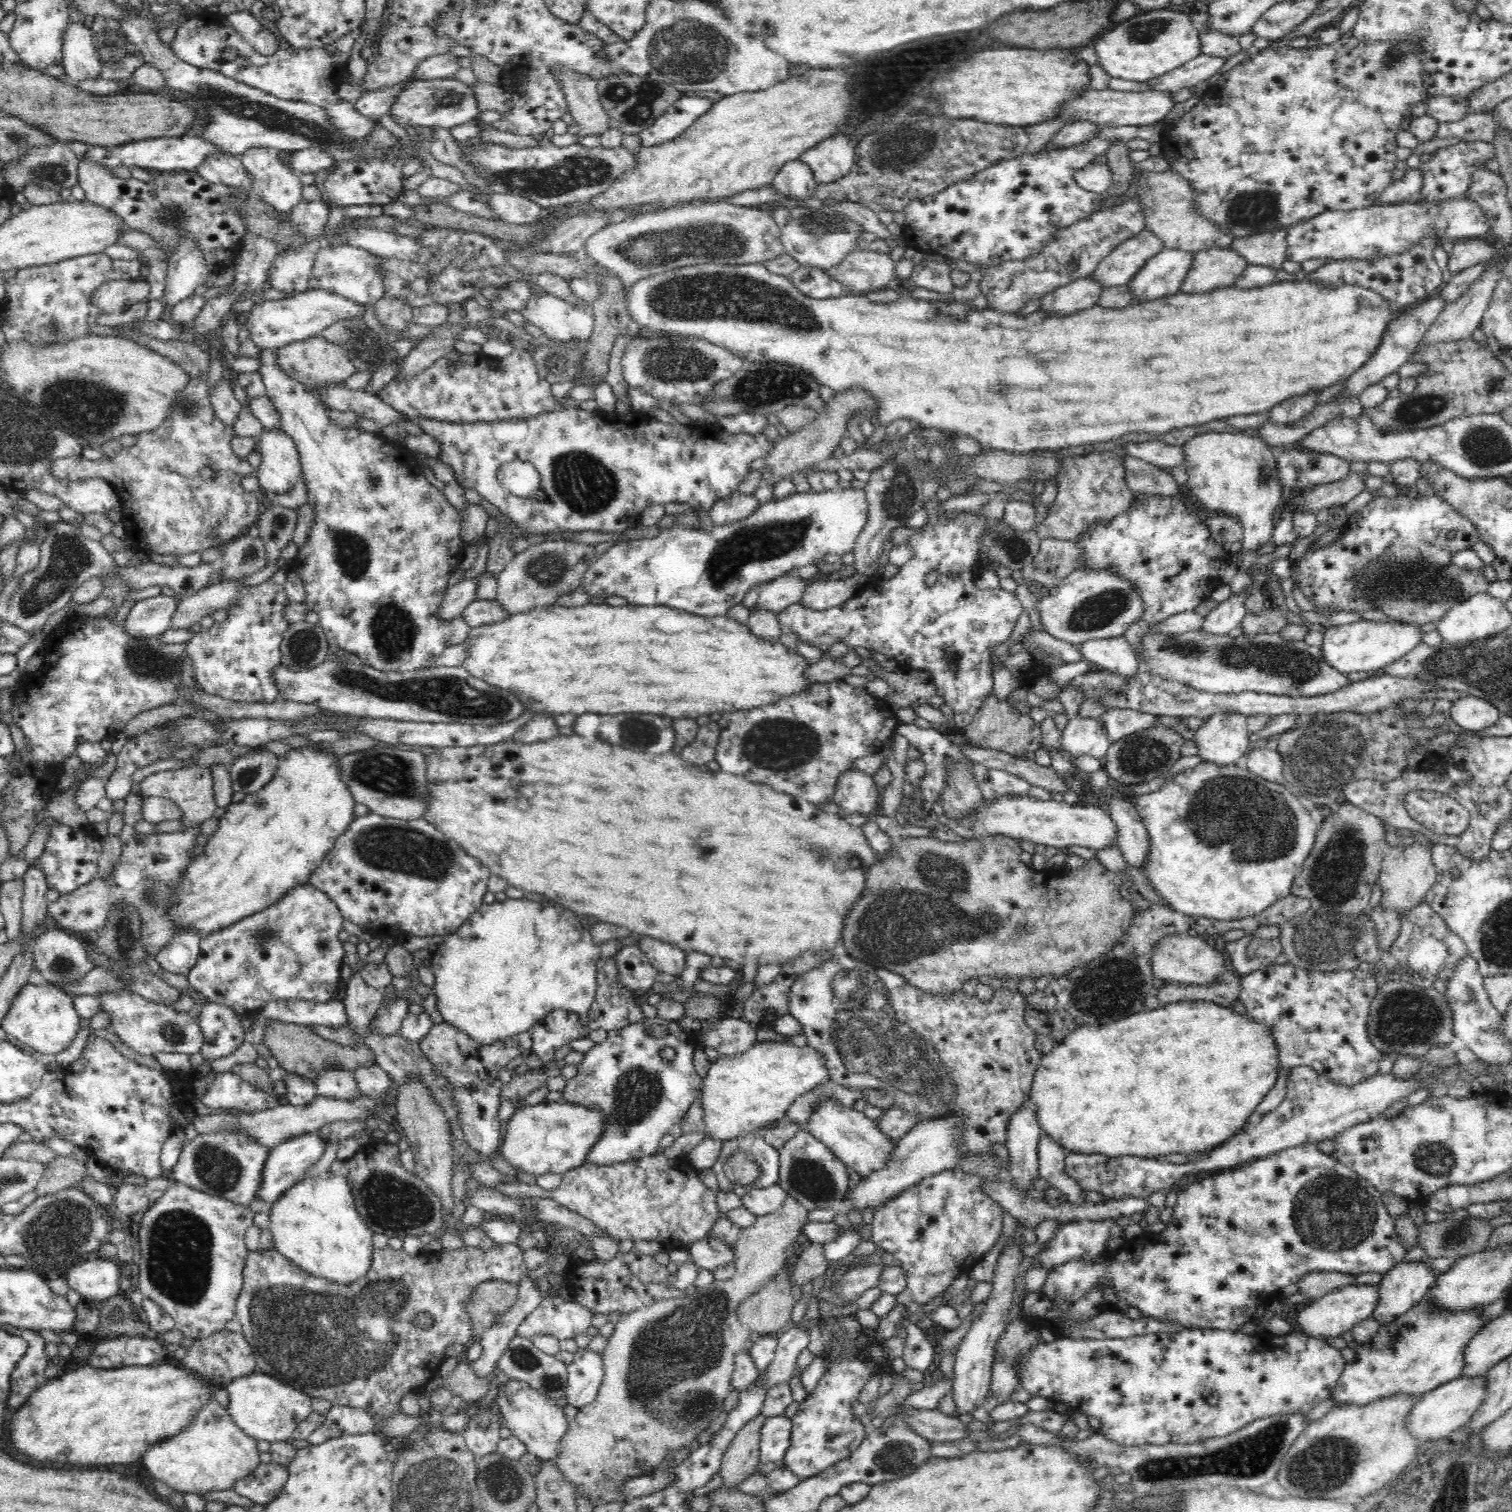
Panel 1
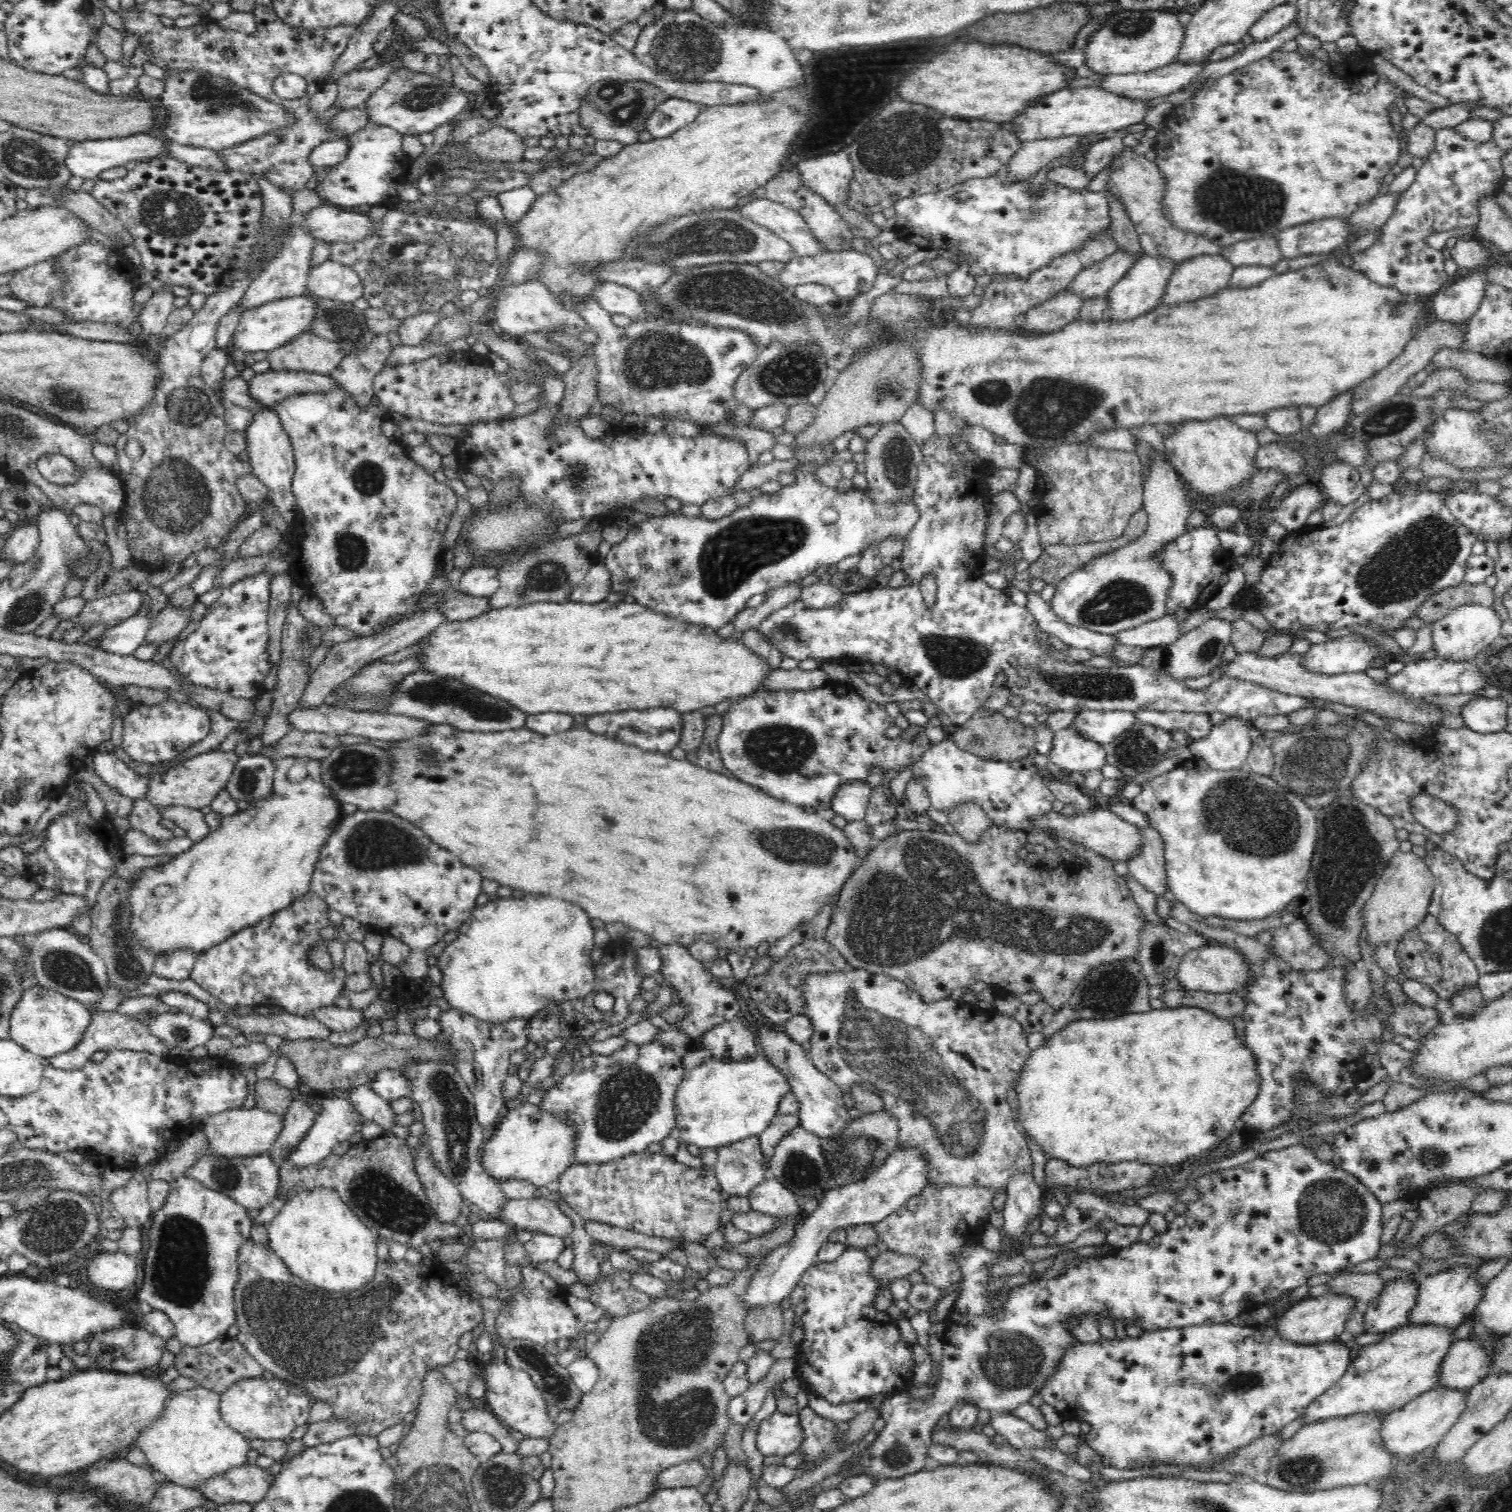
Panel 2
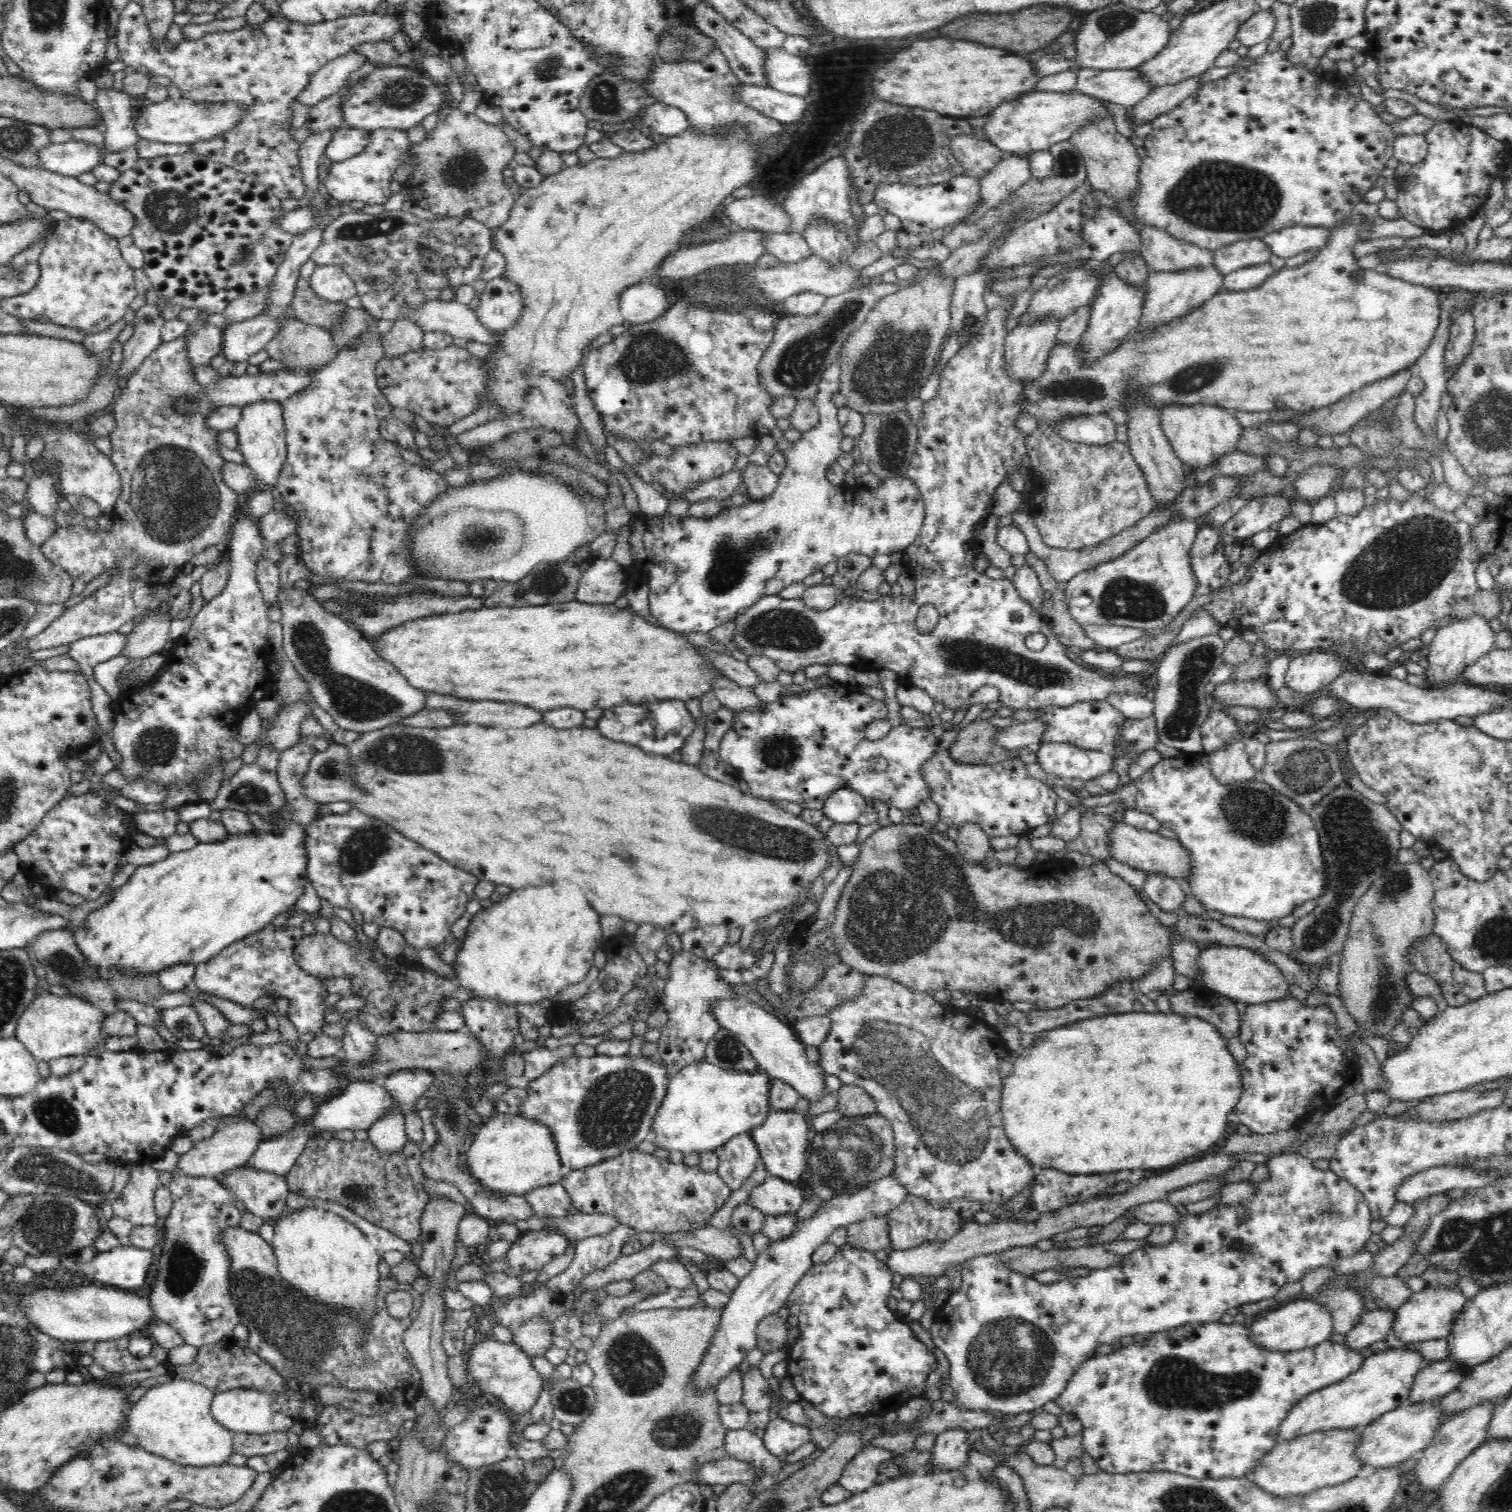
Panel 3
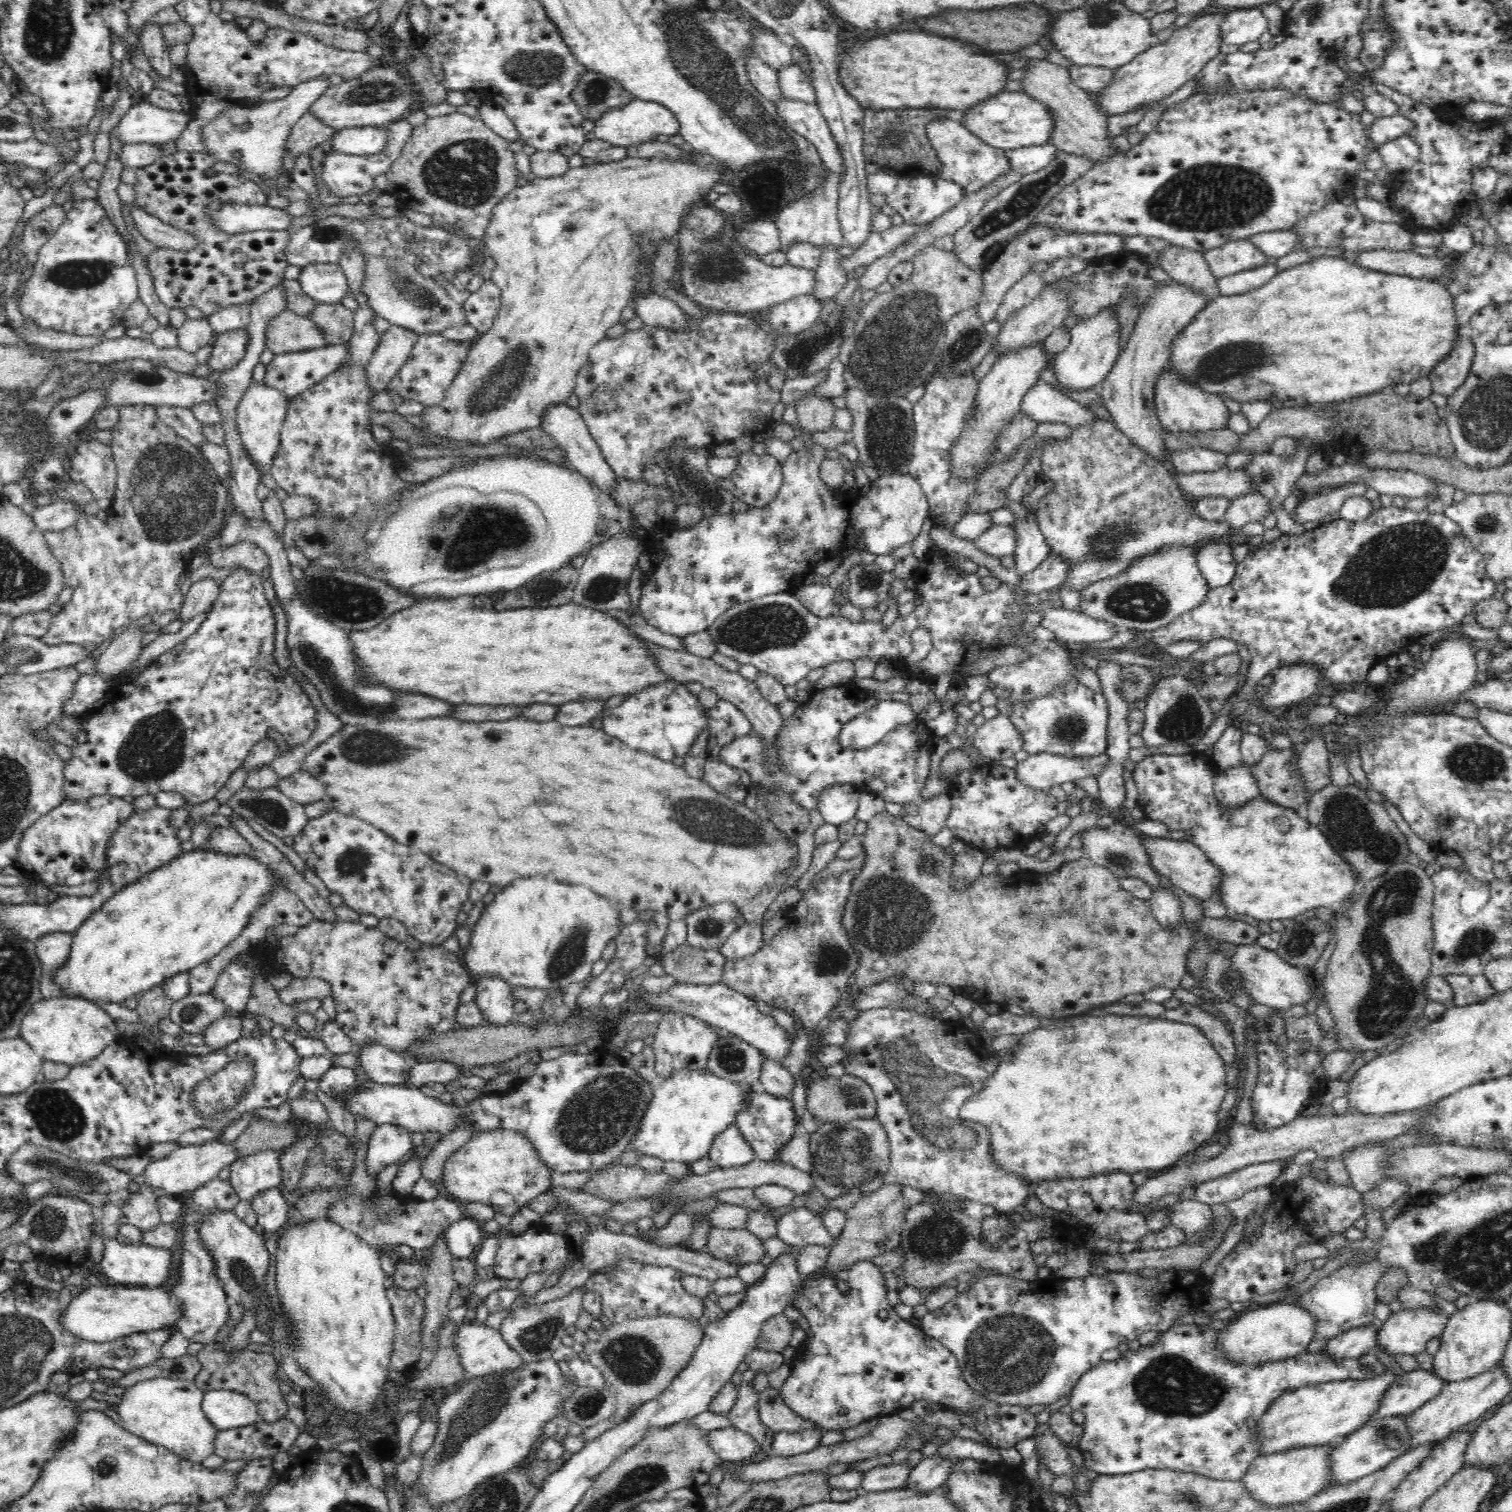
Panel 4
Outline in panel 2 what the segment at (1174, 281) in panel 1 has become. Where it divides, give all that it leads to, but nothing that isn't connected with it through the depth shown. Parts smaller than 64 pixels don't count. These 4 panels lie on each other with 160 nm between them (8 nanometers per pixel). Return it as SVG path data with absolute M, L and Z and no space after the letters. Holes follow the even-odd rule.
M1144 254L1132 265L1132 268L1122 277L1122 280L1119 280L1118 284L1111 288L1108 294L1111 305L1106 316L1114 320L1132 320L1136 316L1146 314L1152 308L1156 308L1166 294L1168 281L1177 266L1178 262L1174 262L1167 256Z

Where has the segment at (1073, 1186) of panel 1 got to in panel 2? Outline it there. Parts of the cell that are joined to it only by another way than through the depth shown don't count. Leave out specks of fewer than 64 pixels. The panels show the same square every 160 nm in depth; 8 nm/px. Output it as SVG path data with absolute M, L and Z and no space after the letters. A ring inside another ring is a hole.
M1068 1189L1066 1195L1069 1195L1069 1202L1062 1212L1062 1216L1058 1222L1055 1223L1056 1230L1054 1234L1047 1237L1046 1246L1062 1246L1076 1240L1082 1232L1092 1228L1096 1222L1100 1220L1114 1220L1119 1225L1124 1226L1137 1226L1142 1227L1148 1222L1148 1216L1151 1212L1140 1207L1140 1205L1124 1206L1122 1201L1116 1202L1116 1200L1107 1200L1092 1191L1074 1191L1074 1189Z

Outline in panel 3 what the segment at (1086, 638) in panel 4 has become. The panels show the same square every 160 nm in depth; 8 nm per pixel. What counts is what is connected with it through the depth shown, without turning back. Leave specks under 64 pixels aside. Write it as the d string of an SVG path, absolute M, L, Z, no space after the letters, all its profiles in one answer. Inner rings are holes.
M1084 625L1084 632L1088 638L1092 639L1100 648L1118 648L1122 644L1140 640L1141 638L1150 636L1145 628L1132 628L1118 625Z

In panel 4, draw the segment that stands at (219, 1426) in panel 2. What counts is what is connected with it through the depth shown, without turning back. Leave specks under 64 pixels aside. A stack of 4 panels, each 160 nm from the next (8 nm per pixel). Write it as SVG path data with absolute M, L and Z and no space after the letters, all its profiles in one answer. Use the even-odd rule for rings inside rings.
M160 1377L139 1382L122 1398L124 1402L114 1409L122 1419L121 1427L127 1432L146 1440L149 1444L164 1447L183 1460L202 1464L207 1458L214 1455L214 1442L220 1434L218 1429L210 1423L206 1413L202 1411L204 1394L202 1389L196 1386L195 1381L182 1380L177 1377L174 1379Z

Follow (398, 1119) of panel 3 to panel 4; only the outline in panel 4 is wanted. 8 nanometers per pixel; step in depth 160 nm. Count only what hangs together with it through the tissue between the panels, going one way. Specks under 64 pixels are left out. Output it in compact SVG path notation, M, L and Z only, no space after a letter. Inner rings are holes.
M379 1124L376 1125L372 1135L367 1142L367 1172L369 1175L378 1174L380 1170L384 1170L386 1166L396 1163L403 1156L406 1156L413 1148L412 1133L403 1126L396 1124Z

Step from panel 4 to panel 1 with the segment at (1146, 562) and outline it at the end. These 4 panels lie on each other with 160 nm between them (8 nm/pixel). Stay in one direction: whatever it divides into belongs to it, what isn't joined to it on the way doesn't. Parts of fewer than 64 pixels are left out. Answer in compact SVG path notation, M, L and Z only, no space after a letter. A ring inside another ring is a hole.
M1076 570L1040 599L1040 628L1058 640L1078 646L1084 641L1122 636L1144 614L1136 591L1130 582L1112 572Z

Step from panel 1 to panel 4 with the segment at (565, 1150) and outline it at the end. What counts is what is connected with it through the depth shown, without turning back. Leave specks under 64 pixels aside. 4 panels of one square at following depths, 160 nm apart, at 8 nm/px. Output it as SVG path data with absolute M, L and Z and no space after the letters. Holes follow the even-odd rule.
M496 1128L474 1134L445 1162L443 1184L450 1198L464 1202L478 1202L494 1207L491 1196L502 1190L508 1192L514 1203L504 1208L504 1214L512 1217L532 1198L548 1192L552 1186L551 1168L542 1160L531 1140L517 1130Z

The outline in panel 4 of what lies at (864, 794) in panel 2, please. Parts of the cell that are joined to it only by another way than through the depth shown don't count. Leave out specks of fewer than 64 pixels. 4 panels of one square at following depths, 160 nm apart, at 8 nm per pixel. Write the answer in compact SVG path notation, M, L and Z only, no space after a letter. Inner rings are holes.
M850 784L831 786L821 792L816 809L826 823L840 826L856 816L860 793Z

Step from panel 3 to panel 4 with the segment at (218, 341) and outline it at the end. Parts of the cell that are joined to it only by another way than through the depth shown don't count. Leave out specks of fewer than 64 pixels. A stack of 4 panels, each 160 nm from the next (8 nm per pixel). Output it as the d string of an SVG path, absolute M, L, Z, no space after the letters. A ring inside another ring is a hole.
M188 319L183 322L180 328L177 328L177 331L177 346L192 354L195 354L206 345L213 346L218 336L208 319Z

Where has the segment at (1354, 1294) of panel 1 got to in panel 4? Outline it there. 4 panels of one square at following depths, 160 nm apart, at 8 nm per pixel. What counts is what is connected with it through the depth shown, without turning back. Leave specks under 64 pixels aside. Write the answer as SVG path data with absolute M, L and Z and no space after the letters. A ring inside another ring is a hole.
M1265 1302L1260 1308L1249 1311L1228 1323L1219 1336L1223 1353L1242 1364L1262 1364L1268 1360L1286 1360L1307 1350L1316 1332L1315 1316L1298 1303Z

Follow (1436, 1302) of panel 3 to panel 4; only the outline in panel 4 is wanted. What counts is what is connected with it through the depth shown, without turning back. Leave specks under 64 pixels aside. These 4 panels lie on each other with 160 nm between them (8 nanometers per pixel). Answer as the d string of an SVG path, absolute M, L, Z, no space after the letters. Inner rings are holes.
M1437 1305L1405 1308L1392 1312L1379 1324L1377 1347L1388 1354L1418 1354L1432 1338L1439 1338L1449 1315Z

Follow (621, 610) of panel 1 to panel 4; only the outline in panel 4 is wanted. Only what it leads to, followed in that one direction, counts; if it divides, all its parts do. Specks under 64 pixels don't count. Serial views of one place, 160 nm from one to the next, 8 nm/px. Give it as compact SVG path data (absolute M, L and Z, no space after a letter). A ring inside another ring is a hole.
M462 594L462 596L449 599L422 598L419 603L410 605L410 608L395 612L390 616L390 620L384 620L382 624L378 624L378 628L360 630L360 632L352 631L349 635L354 642L356 654L360 656L360 660L364 664L365 678L369 682L384 684L384 686L388 686L392 690L398 690L398 692L408 688L410 692L428 694L428 696L434 696L434 698L440 698L440 700L446 700L446 702L452 702L452 704L466 702L466 704L492 704L492 706L498 706L498 704L534 704L534 702L556 706L556 704L564 704L564 702L570 702L570 700L608 700L612 696L629 697L642 689L664 684L668 681L676 681L658 666L655 654L647 646L648 642L646 641L646 644L644 644L634 630L630 632L624 623L618 622L618 619L613 617L611 612L602 612L576 603L564 604L564 606L548 606L548 608L518 608L518 610L488 612L488 610L480 610L480 608L466 608L471 606L471 597L470 594Z

